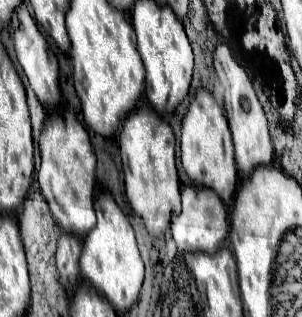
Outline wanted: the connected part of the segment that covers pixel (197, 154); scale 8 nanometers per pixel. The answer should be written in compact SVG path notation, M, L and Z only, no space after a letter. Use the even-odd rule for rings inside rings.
M198 88L194 100L190 102L184 120L182 120L182 138L180 138L180 160L186 170L186 174L202 184L212 188L224 204L228 204L234 196L236 182L238 182L238 170L234 162L232 150L228 150L230 138L228 138L228 122L224 116L224 108L216 104L212 94L204 88Z

